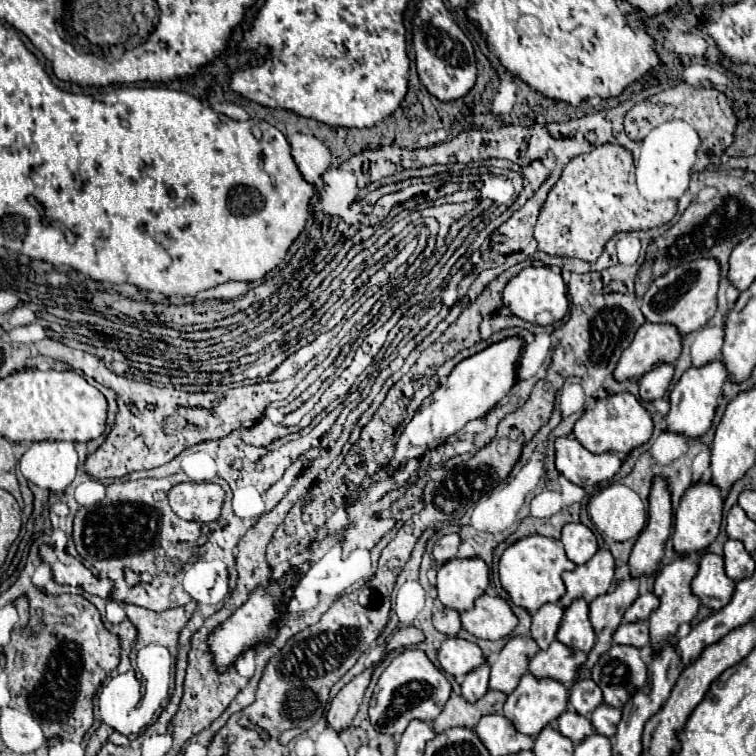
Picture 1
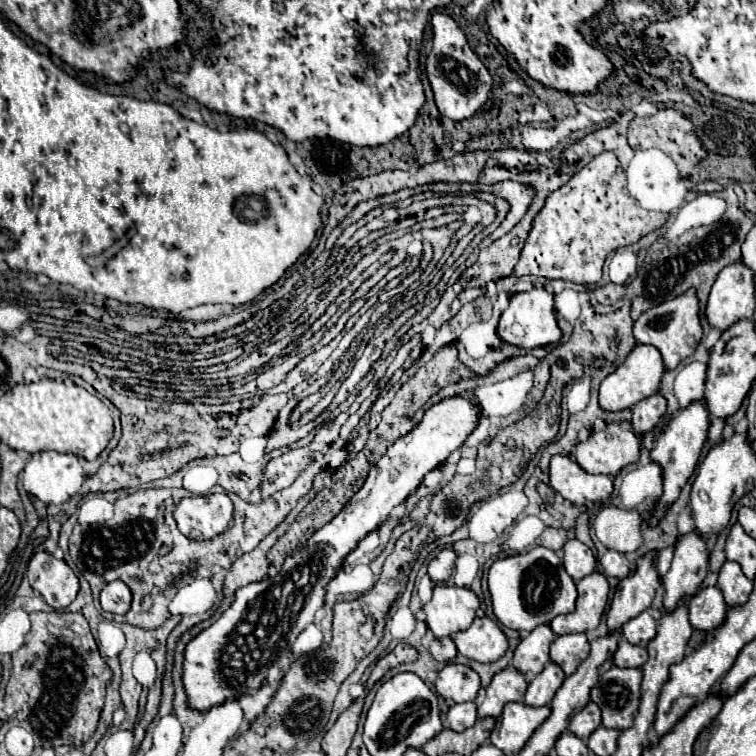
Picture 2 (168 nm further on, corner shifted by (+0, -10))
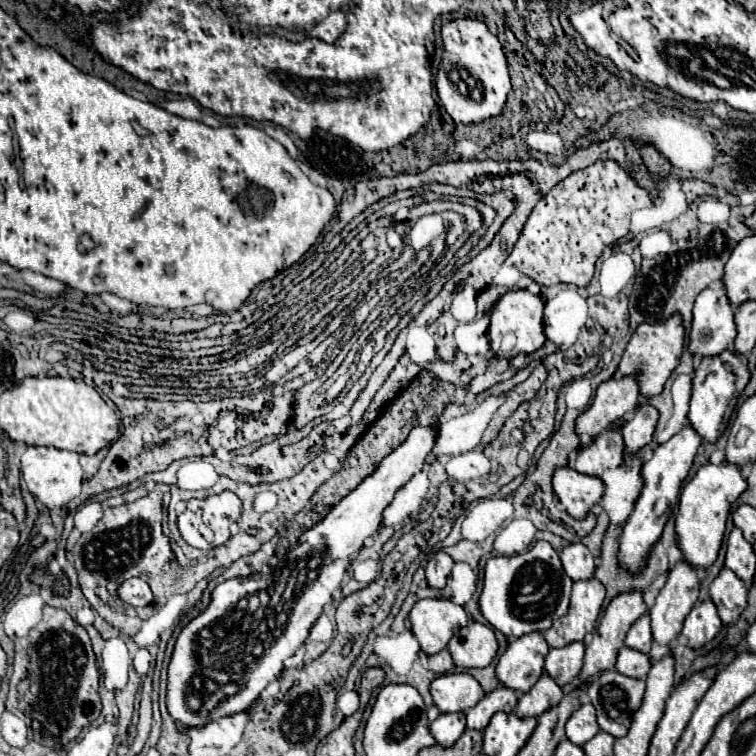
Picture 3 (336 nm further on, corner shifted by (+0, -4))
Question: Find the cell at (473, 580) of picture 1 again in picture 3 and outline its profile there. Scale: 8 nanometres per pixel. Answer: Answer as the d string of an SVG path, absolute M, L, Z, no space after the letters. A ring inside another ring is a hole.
M421 599L409 613L411 631L427 655L439 653L449 639L469 623L469 613L453 599Z

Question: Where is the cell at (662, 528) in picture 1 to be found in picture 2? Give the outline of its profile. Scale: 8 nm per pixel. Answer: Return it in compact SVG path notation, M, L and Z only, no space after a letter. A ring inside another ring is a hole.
M647 553L637 561L637 571L625 577L613 595L611 609L607 615L607 633L619 631L629 619L649 609L661 579L655 569L657 553Z

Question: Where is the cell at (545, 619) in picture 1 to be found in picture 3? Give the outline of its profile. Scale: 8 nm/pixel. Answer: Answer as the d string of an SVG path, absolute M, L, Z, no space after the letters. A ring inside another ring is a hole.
M541 631L517 637L497 663L497 679L517 693L527 693L543 673L547 651L549 645Z

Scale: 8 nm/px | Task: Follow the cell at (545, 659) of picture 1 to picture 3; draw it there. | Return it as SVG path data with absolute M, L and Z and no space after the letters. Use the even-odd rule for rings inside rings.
M543 673L537 683L519 697L515 713L519 717L539 717L545 709L557 705L561 701L561 695L561 687L547 673Z

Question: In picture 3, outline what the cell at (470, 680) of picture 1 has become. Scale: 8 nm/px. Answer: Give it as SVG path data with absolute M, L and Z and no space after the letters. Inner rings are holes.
M441 713L433 723L431 723L431 733L435 741L443 747L453 745L461 733L465 731L465 713Z

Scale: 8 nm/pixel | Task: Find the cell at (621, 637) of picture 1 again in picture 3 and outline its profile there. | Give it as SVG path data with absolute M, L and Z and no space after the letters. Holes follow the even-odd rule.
M631 647L619 649L619 653L617 653L617 665L615 665L615 669L619 673L623 673L627 677L645 679L649 667L651 667L651 663L649 663L649 657L645 653L639 653L637 649L631 649Z

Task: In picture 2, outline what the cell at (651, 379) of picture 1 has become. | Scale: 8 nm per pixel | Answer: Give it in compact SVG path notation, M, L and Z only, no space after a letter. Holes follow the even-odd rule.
M655 393L655 395L639 401L637 405L633 405L633 409L631 409L631 413L633 413L631 427L633 427L635 435L643 437L645 433L653 431L663 419L665 407L667 407L667 401L659 393Z

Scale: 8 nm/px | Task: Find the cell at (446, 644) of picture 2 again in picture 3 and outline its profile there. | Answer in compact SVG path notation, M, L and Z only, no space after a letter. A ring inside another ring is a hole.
M443 649L443 651L435 653L435 655L431 655L429 661L427 661L427 667L429 667L431 671L435 671L437 675L443 675L443 673L451 671L455 665L453 665L453 657L451 657L449 649Z

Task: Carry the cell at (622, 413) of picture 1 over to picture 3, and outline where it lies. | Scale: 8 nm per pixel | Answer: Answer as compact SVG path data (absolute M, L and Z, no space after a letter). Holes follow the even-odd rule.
M603 431L595 441L587 447L581 447L575 457L575 469L585 475L601 477L605 469L621 465L625 459L625 441L621 431Z

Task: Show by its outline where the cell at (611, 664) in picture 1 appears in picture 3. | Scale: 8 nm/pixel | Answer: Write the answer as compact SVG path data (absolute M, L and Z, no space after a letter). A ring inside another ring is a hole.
M605 669L603 673L599 673L599 677L595 677L589 687L587 687L587 697L589 701L595 705L597 709L597 721L599 727L607 733L611 733L613 737L623 737L629 731L631 725L631 717L635 713L635 709L639 709L641 705L641 697L643 697L643 679L635 679L635 677L627 677L623 673L619 673L617 669Z

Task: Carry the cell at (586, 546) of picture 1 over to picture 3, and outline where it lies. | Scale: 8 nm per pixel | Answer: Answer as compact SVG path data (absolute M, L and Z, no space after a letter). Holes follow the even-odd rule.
M569 543L561 549L561 563L565 573L573 579L589 579L593 577L595 571L595 559L591 555L591 551L583 545L583 543Z

